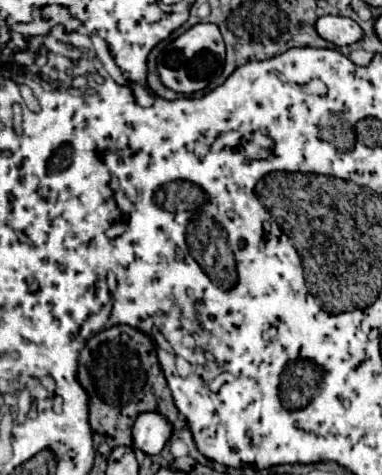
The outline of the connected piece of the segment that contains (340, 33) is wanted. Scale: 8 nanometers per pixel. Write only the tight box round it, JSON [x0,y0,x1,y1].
[317,16,363,46]

